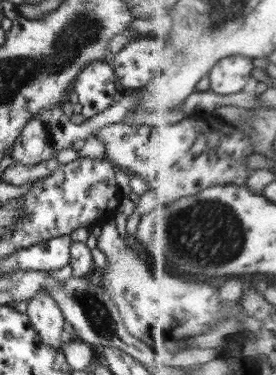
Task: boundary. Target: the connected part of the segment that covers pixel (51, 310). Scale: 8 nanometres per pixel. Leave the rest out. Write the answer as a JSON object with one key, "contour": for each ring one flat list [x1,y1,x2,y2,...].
{"contour":[[40,290,27,302,26,313,33,328,45,344,60,348,66,339,62,327,65,317,56,300,46,290]]}

